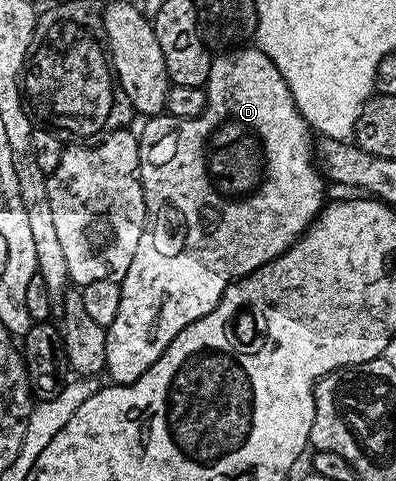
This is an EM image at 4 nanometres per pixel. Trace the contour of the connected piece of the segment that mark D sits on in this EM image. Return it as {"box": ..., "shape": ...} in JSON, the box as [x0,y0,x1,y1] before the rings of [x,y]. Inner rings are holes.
{"box":[105,46,324,384],"shape":[[[243,46],[233,49],[228,52],[215,55],[210,61],[210,77],[205,82],[206,90],[206,111],[201,112],[196,118],[180,118],[179,116],[172,116],[169,114],[163,114],[161,116],[155,116],[147,119],[146,124],[140,131],[138,136],[138,178],[142,182],[142,193],[144,194],[144,202],[146,203],[146,225],[144,230],[140,234],[140,246],[136,246],[136,255],[132,258],[132,266],[128,266],[128,274],[120,281],[120,306],[116,313],[111,325],[108,325],[106,329],[106,341],[108,342],[108,354],[106,355],[106,370],[105,375],[111,376],[109,379],[115,384],[131,384],[136,382],[136,378],[140,378],[140,374],[147,372],[160,358],[160,354],[164,354],[164,350],[168,350],[168,346],[172,342],[172,338],[176,338],[176,334],[180,334],[180,330],[184,330],[184,326],[188,326],[192,322],[196,322],[200,318],[204,318],[204,314],[211,312],[216,306],[216,302],[220,302],[220,298],[224,294],[224,290],[228,290],[228,286],[233,284],[235,280],[244,278],[248,274],[252,274],[260,266],[264,266],[268,262],[272,262],[278,256],[289,250],[293,244],[296,243],[299,236],[306,233],[306,229],[313,224],[319,212],[324,207],[324,199],[322,200],[322,184],[324,185],[324,176],[320,171],[319,165],[316,163],[315,153],[312,151],[312,144],[310,148],[310,136],[312,137],[312,129],[307,123],[307,120],[300,115],[296,102],[292,98],[290,93],[290,87],[288,82],[284,82],[284,78],[280,74],[280,70],[276,70],[276,66],[272,62],[272,58],[268,58],[268,54],[264,54],[256,46]]]}

